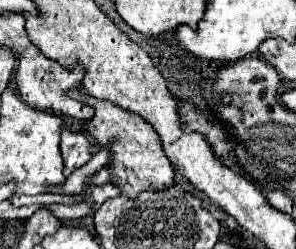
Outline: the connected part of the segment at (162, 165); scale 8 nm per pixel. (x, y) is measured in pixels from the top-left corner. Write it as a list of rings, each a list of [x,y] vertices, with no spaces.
[[[67,90],[67,96],[91,106],[95,110],[95,116],[83,122],[83,130],[89,132],[89,136],[101,146],[109,150],[109,164],[111,170],[111,184],[115,184],[121,192],[125,192],[129,198],[135,198],[139,192],[149,188],[167,188],[173,184],[173,166],[169,158],[163,154],[161,140],[153,132],[153,128],[137,114],[123,112],[119,106],[111,104],[109,100],[97,100],[93,96],[85,96],[81,90]]]

